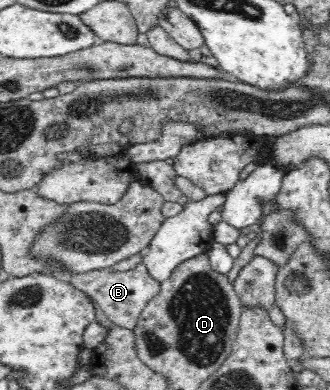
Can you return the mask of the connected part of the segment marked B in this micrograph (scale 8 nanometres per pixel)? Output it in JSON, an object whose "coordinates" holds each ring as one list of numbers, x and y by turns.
{"coordinates":[[143,263,137,264,129,271,111,272,111,270,105,269,78,273,69,278,68,281,85,292,86,295,94,297,94,300,102,307,103,313,115,326,130,330,135,329,139,321,138,317,142,314,147,303,161,291,161,282,151,277]]}

